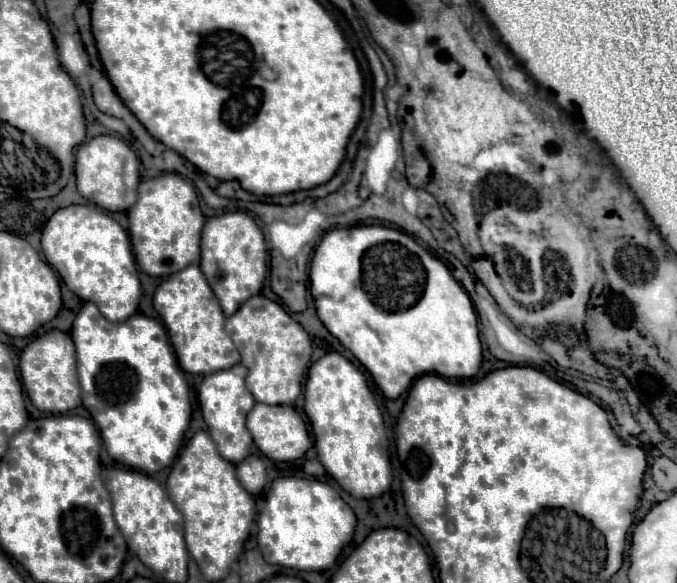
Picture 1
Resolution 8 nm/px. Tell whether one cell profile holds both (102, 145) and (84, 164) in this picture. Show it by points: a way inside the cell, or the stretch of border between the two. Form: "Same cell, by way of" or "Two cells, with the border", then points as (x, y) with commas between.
Same cell, by way of (94, 146), (92, 162)

